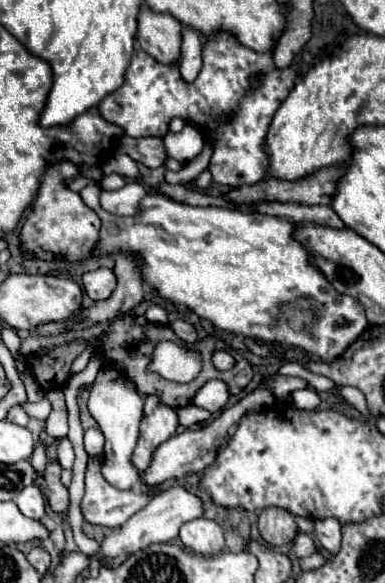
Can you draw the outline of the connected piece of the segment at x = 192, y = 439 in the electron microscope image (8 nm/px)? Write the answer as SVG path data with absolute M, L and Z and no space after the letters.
M255 389L255 391L247 393L243 399L239 399L235 405L231 405L229 409L223 409L209 425L205 425L201 429L187 429L181 435L173 435L169 441L159 445L157 451L153 451L153 459L151 459L149 467L139 473L141 483L147 489L153 489L153 487L159 487L163 481L179 479L185 473L201 473L207 465L213 463L215 455L229 443L231 435L237 429L241 415L247 411L259 411L261 407L267 407L271 403L275 403L275 399L273 399L273 393L269 389Z

